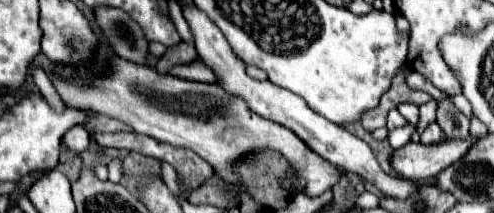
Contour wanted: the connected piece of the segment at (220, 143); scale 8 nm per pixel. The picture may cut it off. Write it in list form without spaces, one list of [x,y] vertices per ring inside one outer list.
[[[113,59],[111,73],[89,83],[63,81],[53,75],[49,75],[49,79],[67,105],[105,113],[123,121],[137,133],[151,135],[177,147],[193,149],[227,181],[237,181],[233,163],[255,147],[271,147],[281,151],[297,171],[295,181],[283,179],[281,183],[285,187],[297,187],[301,193],[311,197],[331,189],[343,173],[343,169],[323,161],[323,157],[307,149],[307,145],[295,133],[281,127],[279,123],[259,117],[247,107],[247,103],[231,97],[215,83],[197,83],[173,75],[159,75],[151,67],[143,67],[125,59]]]

